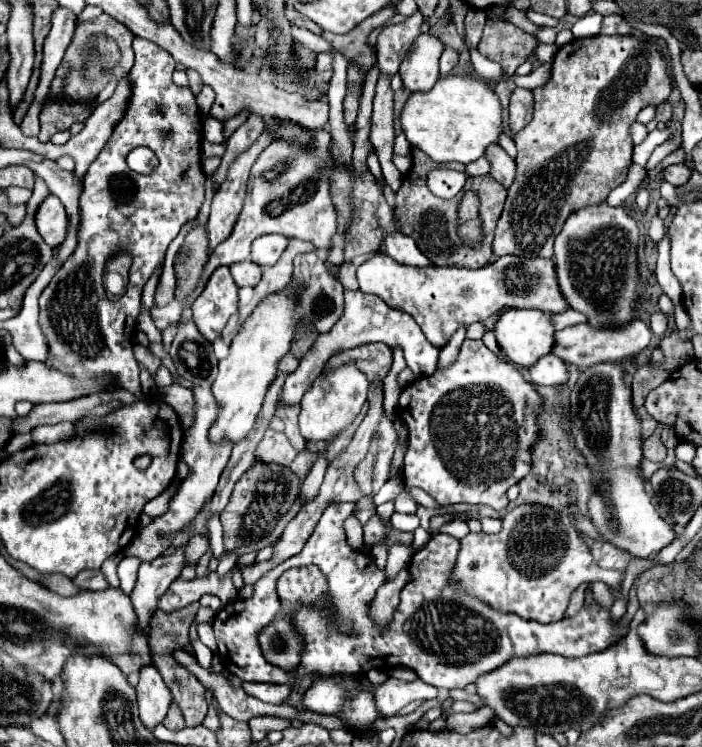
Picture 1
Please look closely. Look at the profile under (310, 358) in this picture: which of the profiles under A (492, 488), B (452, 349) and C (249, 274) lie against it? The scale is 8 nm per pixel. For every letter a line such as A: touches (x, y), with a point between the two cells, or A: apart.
A: touches (428, 374)
B: touches (438, 357)
C: apart

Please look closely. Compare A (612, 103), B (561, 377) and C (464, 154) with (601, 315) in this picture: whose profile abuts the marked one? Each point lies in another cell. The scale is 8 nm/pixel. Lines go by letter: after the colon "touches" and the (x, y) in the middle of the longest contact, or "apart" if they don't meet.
A: touches (569, 217)
B: apart
C: apart

